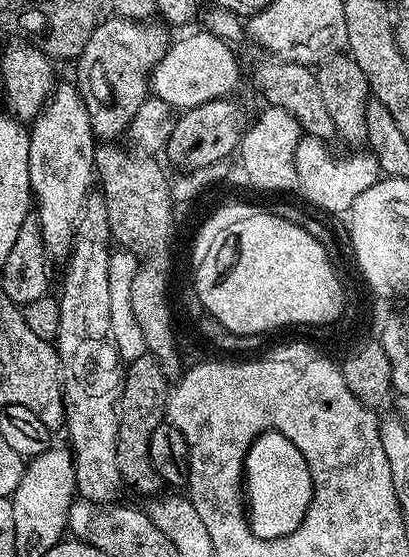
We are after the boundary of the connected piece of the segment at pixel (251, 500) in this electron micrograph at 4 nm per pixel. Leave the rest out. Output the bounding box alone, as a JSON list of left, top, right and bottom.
[243,432,313,540]

